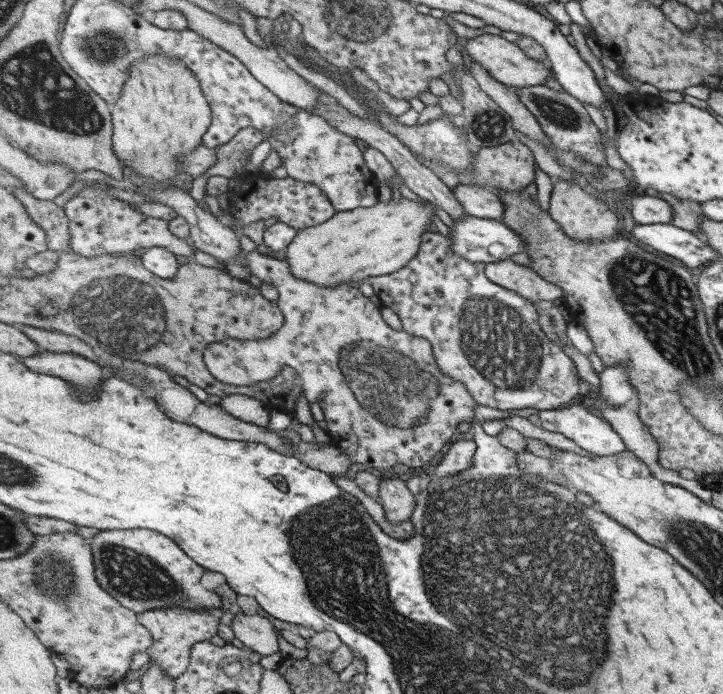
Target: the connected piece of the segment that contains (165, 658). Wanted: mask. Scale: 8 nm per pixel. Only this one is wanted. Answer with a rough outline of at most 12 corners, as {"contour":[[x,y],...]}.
{"contour":[[181,605],[148,610],[150,661],[177,678],[192,648],[219,635],[219,615]]}

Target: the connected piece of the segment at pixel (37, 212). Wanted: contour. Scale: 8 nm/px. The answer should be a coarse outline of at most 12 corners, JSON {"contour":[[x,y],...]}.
{"contour":[[11,188],[46,232],[48,248],[71,252],[70,218],[64,206]]}

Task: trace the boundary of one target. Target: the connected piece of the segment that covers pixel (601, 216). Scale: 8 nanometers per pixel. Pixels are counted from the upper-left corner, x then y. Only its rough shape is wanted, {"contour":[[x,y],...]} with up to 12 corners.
{"contour":[[555,180],[549,211],[570,237],[608,240],[619,226],[605,202]]}

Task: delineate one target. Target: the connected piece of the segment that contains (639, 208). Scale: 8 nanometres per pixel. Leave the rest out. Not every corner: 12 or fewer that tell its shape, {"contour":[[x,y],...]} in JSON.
{"contour":[[635,195],[627,209],[637,224],[667,224],[662,198]]}

